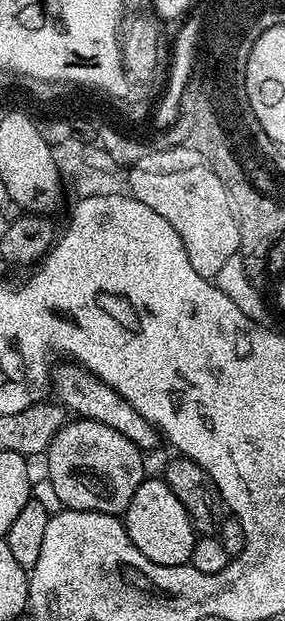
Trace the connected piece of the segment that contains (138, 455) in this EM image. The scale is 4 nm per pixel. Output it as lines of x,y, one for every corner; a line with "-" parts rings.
75,417
66,423
47,447
46,459
46,478
51,480
64,508
73,511
122,516
145,478
144,452
129,437
117,433
117,429
109,429
109,425
92,419

